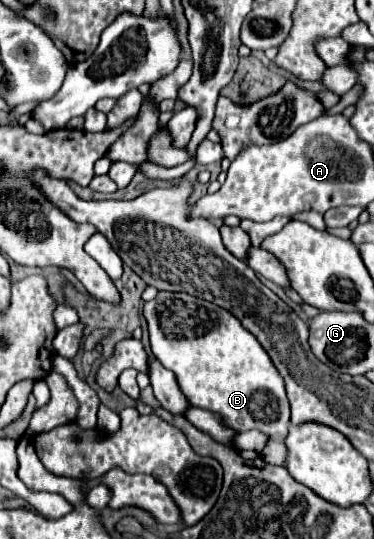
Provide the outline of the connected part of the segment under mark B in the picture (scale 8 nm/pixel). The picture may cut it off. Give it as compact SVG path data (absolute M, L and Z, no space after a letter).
M159 291L159 295L145 303L145 319L149 323L149 339L151 349L159 363L173 371L183 395L191 401L193 407L207 409L219 413L223 421L235 431L263 431L271 439L285 439L289 431L289 403L285 397L285 383L267 351L259 345L259 341L241 325L241 321L217 307L215 303L207 303L187 293L171 293Z

